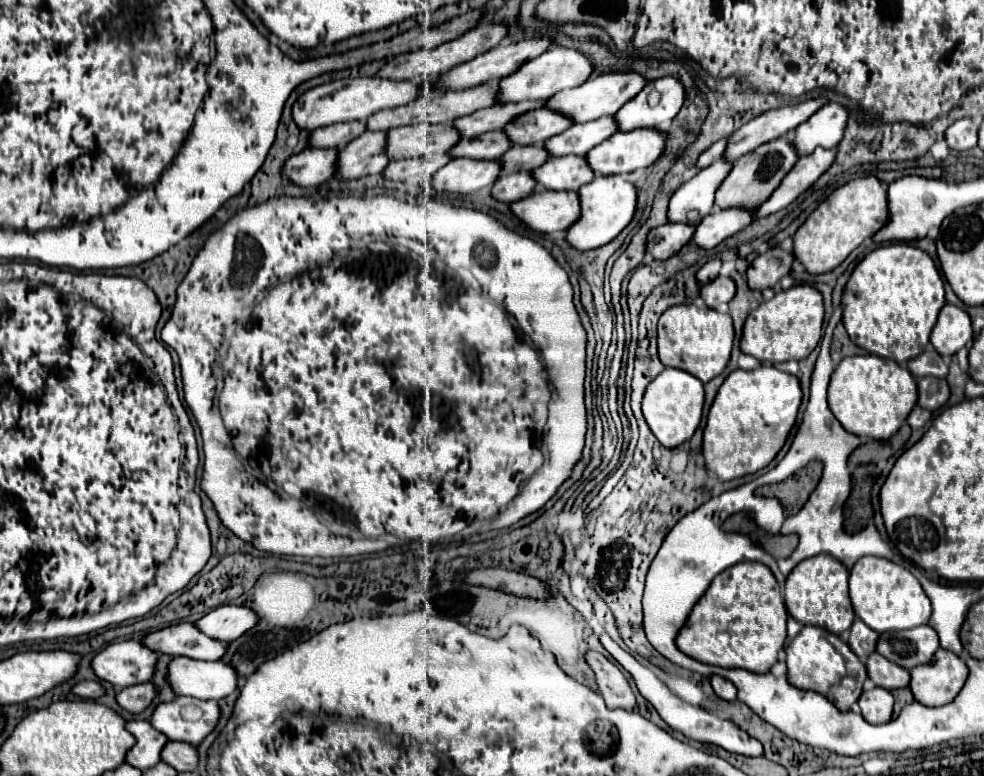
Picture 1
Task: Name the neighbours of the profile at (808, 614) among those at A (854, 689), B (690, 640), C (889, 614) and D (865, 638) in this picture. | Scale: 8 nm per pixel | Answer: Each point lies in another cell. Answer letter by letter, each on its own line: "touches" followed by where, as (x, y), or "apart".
A: touches (825, 630)
B: touches (784, 601)
C: touches (849, 595)
D: touches (850, 628)

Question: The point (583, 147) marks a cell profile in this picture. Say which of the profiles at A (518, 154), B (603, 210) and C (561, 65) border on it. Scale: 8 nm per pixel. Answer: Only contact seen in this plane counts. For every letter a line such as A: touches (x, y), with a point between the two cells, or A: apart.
A: touches (547, 150)
B: apart
C: apart

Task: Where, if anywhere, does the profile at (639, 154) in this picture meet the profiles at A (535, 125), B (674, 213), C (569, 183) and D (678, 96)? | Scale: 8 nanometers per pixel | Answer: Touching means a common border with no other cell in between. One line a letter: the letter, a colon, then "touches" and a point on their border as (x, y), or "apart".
A: apart
B: apart
C: touches (589, 165)
D: touches (630, 130)

